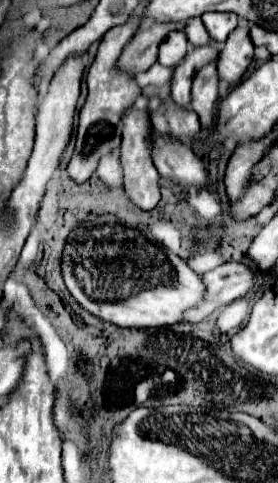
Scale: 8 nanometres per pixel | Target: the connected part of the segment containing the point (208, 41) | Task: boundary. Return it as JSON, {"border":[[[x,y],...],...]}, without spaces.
{"border":[[[189,19],[187,21],[187,27],[185,27],[185,33],[187,33],[187,39],[193,47],[203,47],[203,45],[215,45],[215,41],[209,37],[205,25],[201,23],[201,19]]]}

